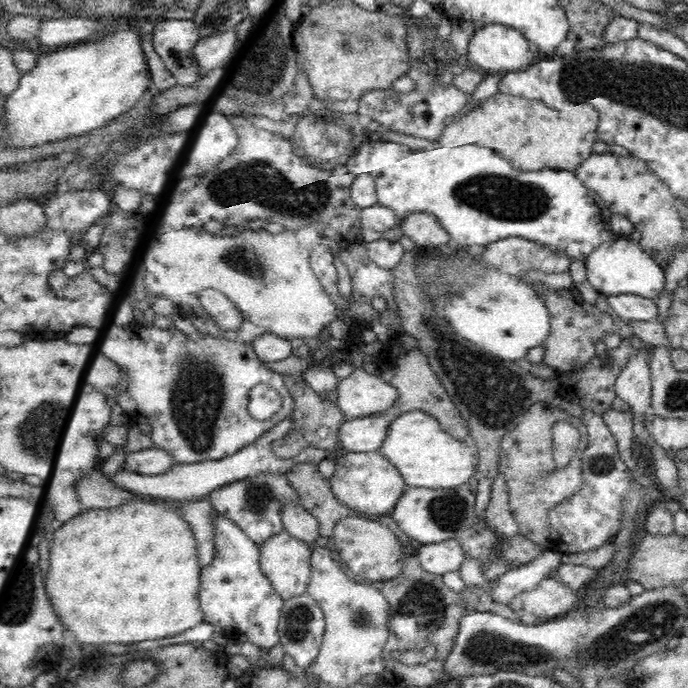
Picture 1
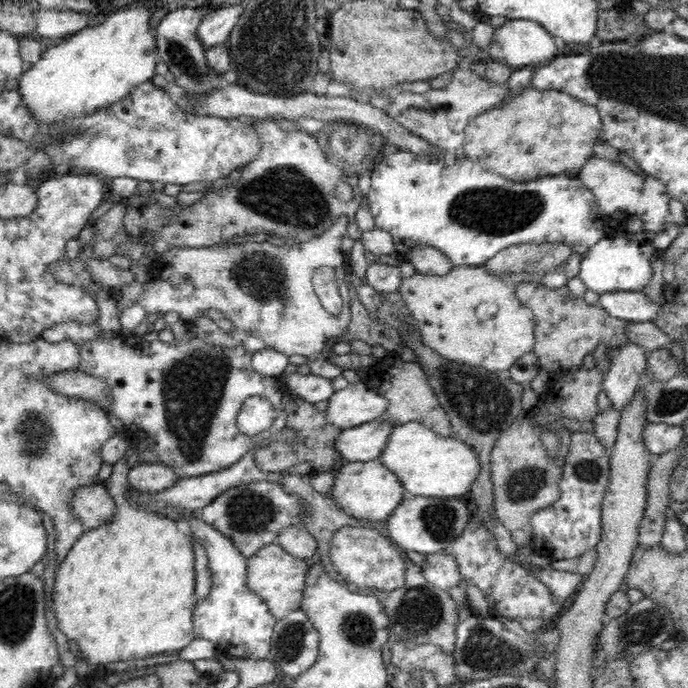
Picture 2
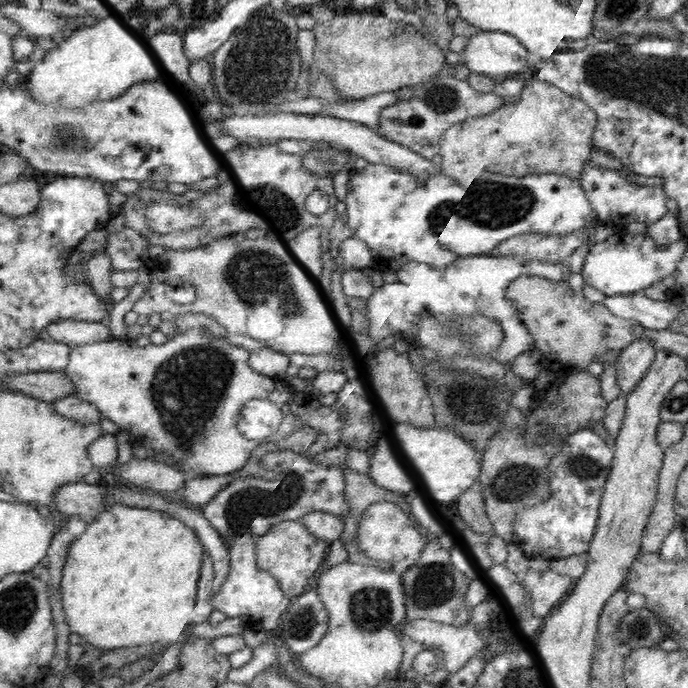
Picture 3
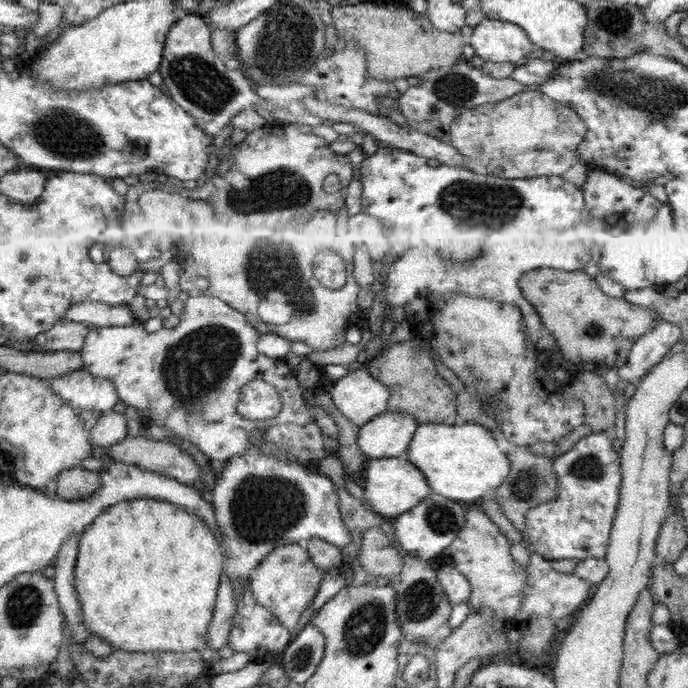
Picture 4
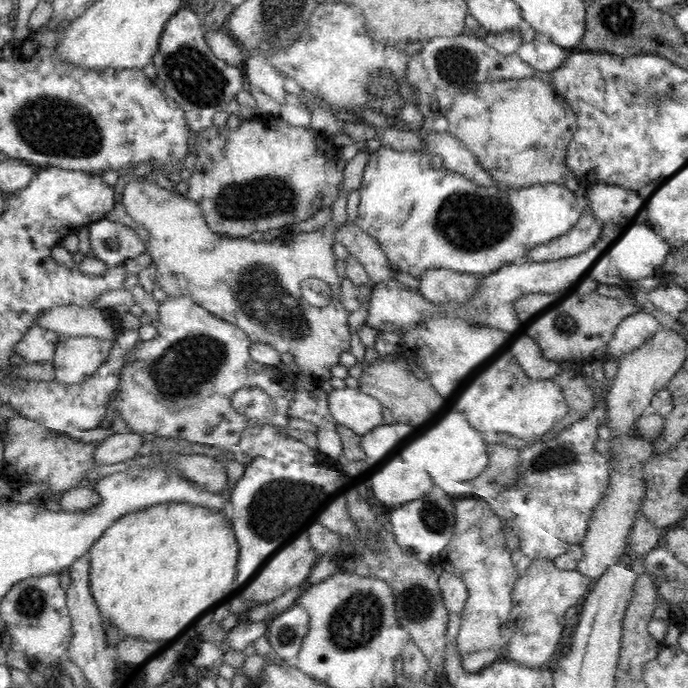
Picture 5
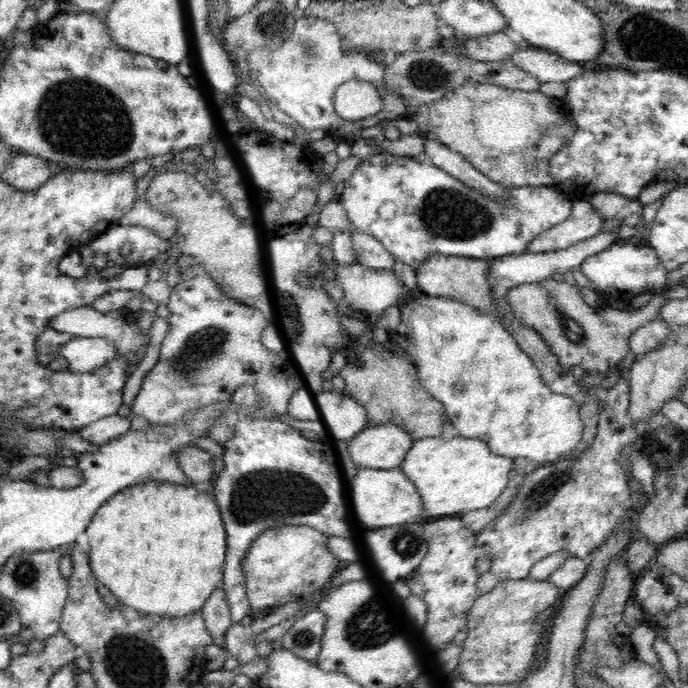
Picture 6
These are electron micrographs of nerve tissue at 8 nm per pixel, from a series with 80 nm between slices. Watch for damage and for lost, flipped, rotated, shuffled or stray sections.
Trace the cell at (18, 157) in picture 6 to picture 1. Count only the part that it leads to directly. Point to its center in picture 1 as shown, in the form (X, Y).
(26, 218)

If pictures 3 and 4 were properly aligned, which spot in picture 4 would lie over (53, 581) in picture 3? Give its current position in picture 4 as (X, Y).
(61, 581)

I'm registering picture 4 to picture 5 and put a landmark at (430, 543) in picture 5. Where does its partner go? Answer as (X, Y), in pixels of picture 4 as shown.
(434, 546)

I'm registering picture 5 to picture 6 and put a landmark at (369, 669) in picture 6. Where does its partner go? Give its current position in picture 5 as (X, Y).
(346, 674)

